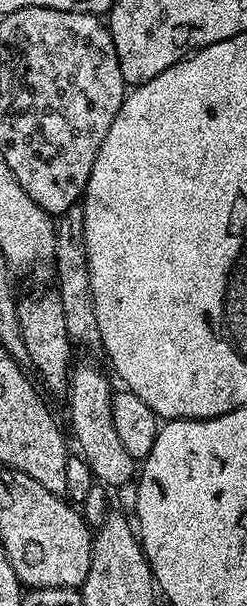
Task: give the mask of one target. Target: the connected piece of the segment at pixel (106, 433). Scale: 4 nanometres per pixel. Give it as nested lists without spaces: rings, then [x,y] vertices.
[[[78,363],[74,367],[69,377],[69,391],[67,401],[69,400],[69,420],[73,423],[73,436],[77,439],[80,455],[85,457],[87,466],[91,466],[94,481],[116,490],[124,483],[132,481],[135,473],[138,471],[139,464],[127,454],[123,447],[123,442],[119,438],[119,433],[115,430],[115,418],[111,418],[111,402],[113,401],[114,385],[109,385],[109,380],[93,364]]]

